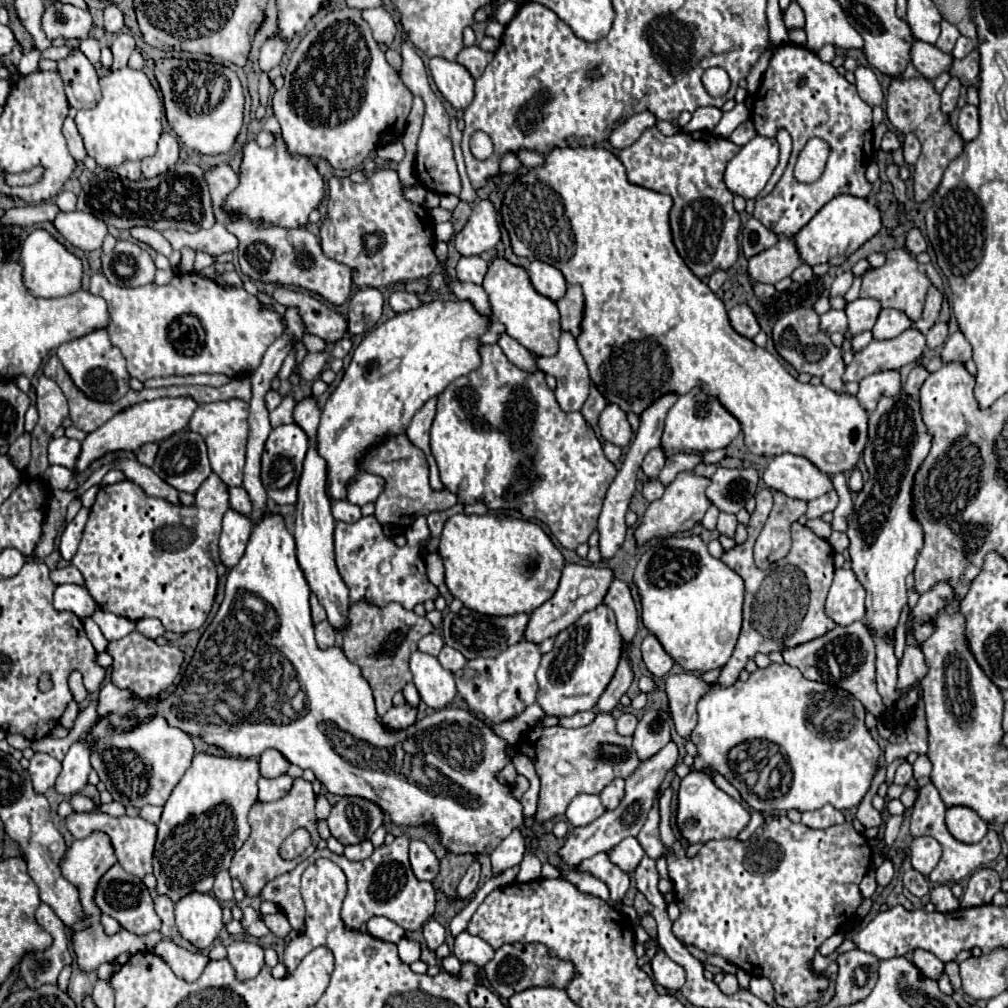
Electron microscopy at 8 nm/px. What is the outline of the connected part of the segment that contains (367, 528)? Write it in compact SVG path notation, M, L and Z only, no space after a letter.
M363 516L361 520L349 524L349 522L337 522L335 524L335 562L339 568L341 578L345 580L349 588L349 602L359 602L359 600L369 600L373 604L387 604L387 602L399 602L403 608L413 610L415 604L425 602L425 600L435 600L437 598L437 588L427 580L425 574L425 562L419 556L419 546L409 540L409 546L403 546L403 554L397 554L397 544L389 540L383 531L383 527L375 516Z

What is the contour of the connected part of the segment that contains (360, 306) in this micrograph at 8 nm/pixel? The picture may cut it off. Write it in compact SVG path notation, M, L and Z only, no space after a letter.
M361 288L349 302L349 334L365 334L369 332L381 318L383 296L377 288Z

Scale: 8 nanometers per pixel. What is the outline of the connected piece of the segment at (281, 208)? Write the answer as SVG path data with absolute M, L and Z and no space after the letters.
M269 116L264 126L275 136L275 142L269 148L259 148L257 144L245 146L239 186L227 198L227 208L247 214L249 218L259 218L265 224L277 224L283 228L301 228L307 224L309 212L319 208L319 204L323 202L325 180L305 156L293 156L287 152L275 116Z

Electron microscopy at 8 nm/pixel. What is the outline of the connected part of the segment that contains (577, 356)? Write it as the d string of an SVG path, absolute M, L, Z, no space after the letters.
M561 332L559 352L551 358L537 358L539 368L545 374L553 374L557 378L557 402L565 412L581 410L589 396L589 370L577 348L575 338L569 332Z

